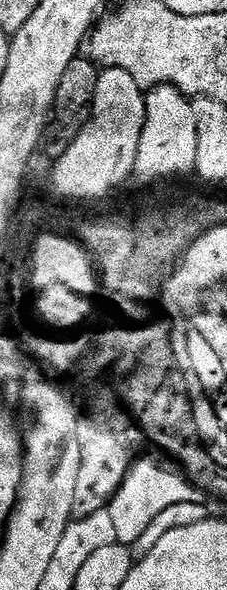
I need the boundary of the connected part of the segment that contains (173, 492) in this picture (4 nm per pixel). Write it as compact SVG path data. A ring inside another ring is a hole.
M137 461L130 467L119 491L108 504L108 511L116 529L118 543L132 545L145 534L150 522L157 518L158 514L182 502L194 504L206 503L204 494L189 486L182 475L175 475L151 462Z

